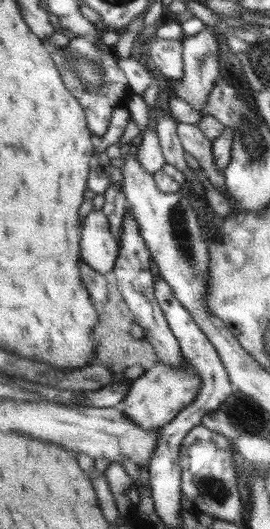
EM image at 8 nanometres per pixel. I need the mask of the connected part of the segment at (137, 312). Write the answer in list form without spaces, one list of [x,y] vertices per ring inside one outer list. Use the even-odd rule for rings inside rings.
[[[125,211],[122,223],[122,234],[120,239],[119,255],[114,263],[114,270],[111,274],[115,283],[118,285],[128,308],[134,315],[135,322],[138,323],[144,331],[144,340],[147,344],[154,347],[160,361],[173,367],[181,367],[184,362],[183,353],[179,347],[178,339],[174,336],[171,328],[168,326],[164,312],[157,303],[155,297],[155,286],[150,264],[152,263],[150,251],[139,233],[139,224],[133,217],[133,214]]]

